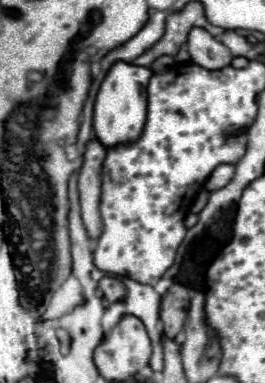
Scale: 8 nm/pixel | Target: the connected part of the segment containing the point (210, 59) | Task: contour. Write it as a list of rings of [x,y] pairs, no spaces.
[[[204,28],[190,30],[186,48],[190,52],[192,62],[206,70],[220,70],[224,66],[230,66],[230,62],[232,62],[230,50]]]

